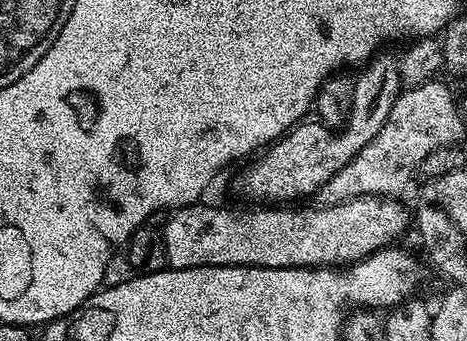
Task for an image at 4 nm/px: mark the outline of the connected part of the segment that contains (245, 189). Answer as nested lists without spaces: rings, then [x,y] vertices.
[[[378,53],[373,56],[368,65],[360,68],[361,76],[353,79],[353,96],[351,97],[351,113],[349,121],[344,127],[334,129],[326,127],[320,121],[302,121],[289,132],[288,135],[282,135],[276,143],[267,147],[261,154],[258,154],[250,167],[245,167],[237,175],[233,187],[245,199],[250,199],[253,205],[289,205],[294,201],[305,201],[308,195],[316,196],[367,145],[375,138],[375,133],[387,125],[387,117],[391,117],[391,109],[395,101],[401,95],[403,90],[401,85],[401,69],[396,58],[393,59],[386,53]]]

